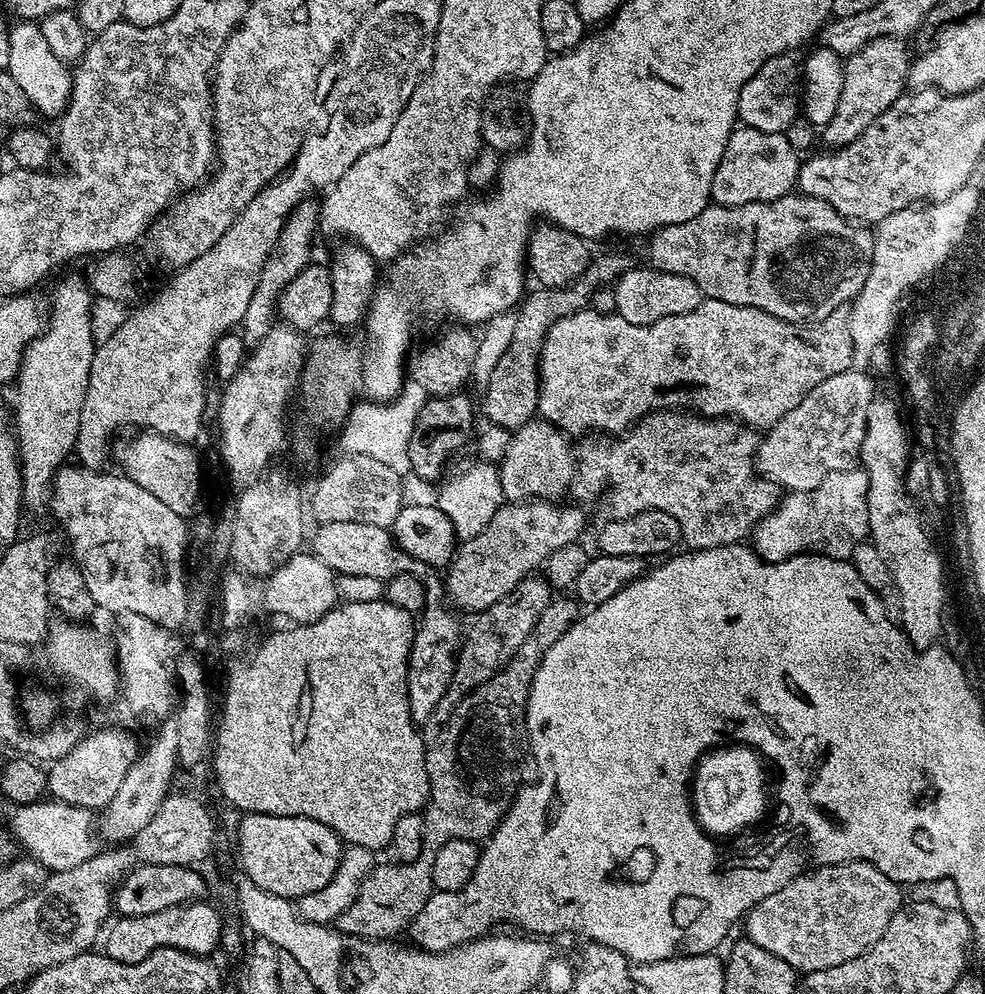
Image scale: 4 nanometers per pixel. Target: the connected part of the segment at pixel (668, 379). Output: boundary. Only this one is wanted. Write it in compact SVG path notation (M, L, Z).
M704 298L701 299L697 308L690 310L690 314L674 314L670 318L662 318L653 324L631 324L621 316L593 312L591 307L585 306L579 312L574 312L556 322L545 336L544 349L541 352L539 364L540 400L538 412L543 419L556 425L565 434L573 434L572 432L588 434L593 430L600 434L623 434L637 420L650 415L651 412L658 412L667 409L669 406L679 405L676 403L679 402L680 396L689 395L688 400L693 404L691 407L709 418L723 416L739 418L743 423L757 430L767 430L783 416L790 414L790 410L794 410L794 406L798 406L798 402L802 402L802 398L806 398L806 394L810 394L810 390L814 390L814 386L826 382L826 378L830 378L834 374L849 371L853 367L852 360L854 361L852 322L847 307L834 309L819 324L787 324L782 318L774 318L757 308L734 306L730 302Z

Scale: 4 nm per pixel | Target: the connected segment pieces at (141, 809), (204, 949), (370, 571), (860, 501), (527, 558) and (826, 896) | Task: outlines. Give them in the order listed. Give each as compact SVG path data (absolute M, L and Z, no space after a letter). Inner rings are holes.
M168 717L161 723L156 735L143 749L135 763L122 780L121 789L114 794L114 798L108 803L98 818L98 830L112 844L125 843L142 830L143 827L153 820L154 814L158 812L162 802L171 791L172 778L176 768L178 769L178 724L175 717Z
M195 900L180 904L176 908L158 910L158 914L145 916L120 916L112 929L107 929L103 937L103 955L123 964L142 962L155 948L180 948L184 952L194 952L197 956L207 957L208 952L221 947L222 921L220 916L206 904L207 901Z
M334 522L321 524L317 532L310 536L310 551L317 560L339 575L365 575L373 578L387 578L394 574L410 572L410 566L416 561L397 545L391 531L387 528L370 526L362 522Z
M835 471L814 490L787 493L775 511L755 525L750 540L753 551L765 563L780 563L805 554L849 559L857 545L867 539L868 528L868 493L852 496L852 512L848 512L848 476L843 476L842 471ZM840 480L844 480L844 520L840 520Z
M533 500L531 502L508 502L505 503L502 507L499 508L499 510L496 511L494 514L494 518L490 518L490 522L486 527L483 528L483 530L478 533L474 538L470 538L469 540L463 541L459 545L459 547L455 550L455 557L452 560L450 567L447 569L448 573L448 588L446 584L446 596L448 592L448 596L450 599L453 600L454 603L457 604L460 608L465 608L466 611L470 612L469 614L477 614L484 610L486 610L488 607L493 606L496 602L498 602L499 599L504 599L509 594L511 594L512 591L516 587L519 586L519 584L526 579L528 576L533 575L537 571L536 567L538 569L545 563L545 561L548 559L548 556L551 555L552 552L558 550L560 547L569 547L577 541L581 539L580 537L580 531L584 528L584 512L582 509L583 507L580 506L572 506L576 508L560 508L564 506L557 506L555 503L546 501L546 500Z
M847 860L841 864L827 864L821 868L813 868L804 875L794 878L778 894L770 894L770 898L762 898L748 911L742 921L747 939L752 940L770 954L777 955L788 962L797 973L807 974L826 970L834 966L842 966L842 962L850 962L850 958L858 958L874 942L882 938L882 930L890 926L890 918L902 907L900 900L901 885L895 884L882 870L878 870L867 860Z

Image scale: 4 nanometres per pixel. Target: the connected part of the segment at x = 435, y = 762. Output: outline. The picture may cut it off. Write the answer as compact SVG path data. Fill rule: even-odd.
M447 724L435 739L427 745L426 774L428 775L428 802L422 809L426 822L426 848L421 856L411 862L377 863L360 881L360 888L352 904L338 919L341 932L353 938L371 938L377 942L387 941L411 925L412 919L426 906L432 895L432 853L451 840L474 840L480 842L484 828L472 828L480 824L480 804L484 800L472 800L464 788L456 788L456 752L452 752L452 740L456 740L456 724Z

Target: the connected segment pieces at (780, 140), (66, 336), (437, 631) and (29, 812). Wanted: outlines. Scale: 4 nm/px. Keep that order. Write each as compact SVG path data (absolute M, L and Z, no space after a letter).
M747 126L737 127L728 139L714 174L712 200L728 208L781 200L797 187L801 163L800 154L785 133L764 133Z
M83 275L64 276L53 286L52 313L47 313L43 331L28 342L14 379L14 432L19 437L20 490L25 509L40 512L49 507L50 481L76 447L82 402L98 347L97 337L92 337L92 300L94 293Z
M429 603L422 613L416 629L416 636L412 639L412 653L408 656L408 701L410 702L410 714L417 725L430 718L432 711L438 705L438 700L446 693L451 678L455 674L457 655L461 649L462 626L440 604Z
M59 802L43 803L15 805L6 823L16 843L31 859L47 868L49 873L54 873L78 866L78 862L86 862L90 857L97 855L98 836L94 831L93 809L76 808L73 804Z

